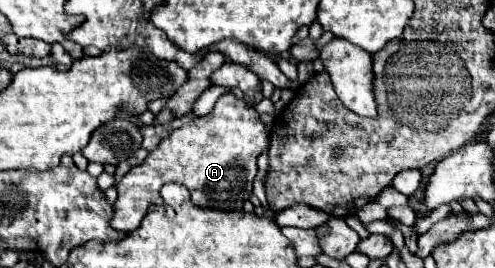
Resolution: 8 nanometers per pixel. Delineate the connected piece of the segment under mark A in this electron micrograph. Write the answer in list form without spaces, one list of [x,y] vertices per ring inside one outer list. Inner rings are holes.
[[[232,93],[222,95],[214,111],[206,117],[196,117],[192,123],[176,129],[170,133],[168,139],[164,139],[148,157],[142,165],[132,167],[122,181],[116,185],[118,189],[118,201],[114,203],[116,211],[112,217],[112,227],[118,231],[134,231],[138,229],[138,223],[142,223],[144,215],[152,205],[158,205],[160,201],[160,187],[164,183],[182,183],[188,187],[192,201],[200,207],[212,207],[212,209],[242,209],[244,201],[250,199],[252,195],[252,183],[258,173],[258,155],[268,149],[268,139],[270,127],[262,123],[260,113],[256,113],[252,107],[246,105],[244,99],[236,99]]]

